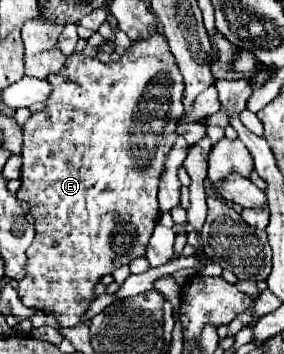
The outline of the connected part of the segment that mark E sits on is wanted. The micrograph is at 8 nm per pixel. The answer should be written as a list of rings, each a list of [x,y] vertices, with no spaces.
[[[155,33],[149,41],[133,41],[129,51],[119,61],[101,63],[93,57],[81,57],[81,55],[69,55],[67,65],[63,67],[63,73],[51,73],[47,81],[53,85],[51,97],[45,101],[45,109],[39,113],[33,113],[29,121],[23,127],[23,171],[21,171],[21,189],[17,197],[21,201],[27,201],[31,215],[35,217],[35,239],[31,247],[27,249],[27,277],[21,279],[19,285],[19,297],[25,307],[33,307],[37,311],[53,313],[59,321],[59,327],[75,327],[85,323],[85,313],[89,311],[89,305],[93,303],[95,285],[99,279],[107,273],[113,273],[121,265],[129,265],[135,257],[145,255],[145,247],[149,243],[149,237],[153,233],[153,227],[157,223],[157,193],[159,193],[159,179],[165,171],[165,155],[175,145],[177,133],[177,121],[185,115],[183,111],[183,75],[179,73],[179,67],[175,65],[175,57],[169,51],[167,39],[163,33]]]

